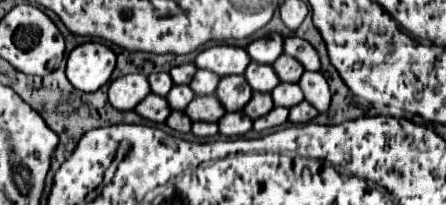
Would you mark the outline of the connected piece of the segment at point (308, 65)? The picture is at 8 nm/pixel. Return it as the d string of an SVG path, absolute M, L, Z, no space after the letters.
M287 36L283 42L283 54L299 60L305 70L313 70L313 72L319 70L319 56L317 56L315 48L309 42L305 42L303 38Z

